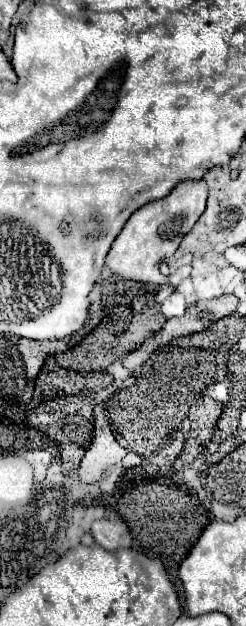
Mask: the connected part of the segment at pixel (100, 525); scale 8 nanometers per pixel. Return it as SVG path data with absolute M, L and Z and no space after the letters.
M97 520L93 524L93 538L99 546L105 550L119 550L119 548L131 548L131 532L127 524L123 522L109 522L109 520Z

